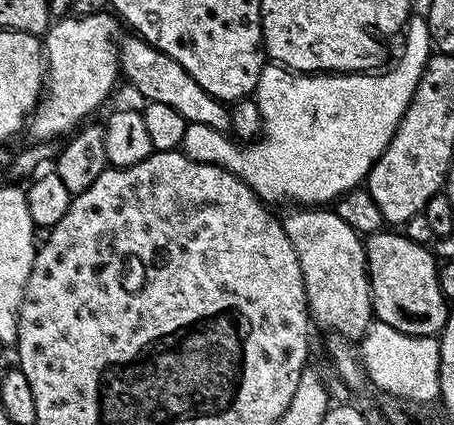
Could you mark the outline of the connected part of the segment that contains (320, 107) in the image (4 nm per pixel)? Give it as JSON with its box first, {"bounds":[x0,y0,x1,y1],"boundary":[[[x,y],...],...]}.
{"bounds":[180,18,432,209],"boundary":[[[411,18],[404,28],[404,36],[405,35],[406,48],[402,51],[402,60],[400,60],[391,71],[386,71],[383,75],[374,75],[378,73],[295,73],[281,65],[267,65],[263,67],[256,92],[258,108],[262,114],[262,129],[264,132],[261,138],[243,145],[241,142],[231,138],[229,134],[212,129],[208,125],[187,123],[184,129],[184,141],[182,142],[180,150],[188,157],[192,157],[192,161],[211,163],[217,167],[223,167],[224,170],[234,174],[236,178],[243,179],[243,181],[252,188],[254,194],[267,205],[275,205],[274,203],[294,203],[290,205],[301,205],[306,209],[318,209],[323,205],[333,204],[335,201],[341,199],[342,196],[350,194],[351,191],[361,188],[363,184],[365,184],[366,177],[370,174],[372,165],[384,153],[388,141],[394,136],[394,131],[398,128],[398,122],[402,120],[402,114],[406,112],[406,107],[410,104],[412,93],[420,81],[422,70],[425,69],[426,62],[430,60],[432,44],[425,18]]]}

